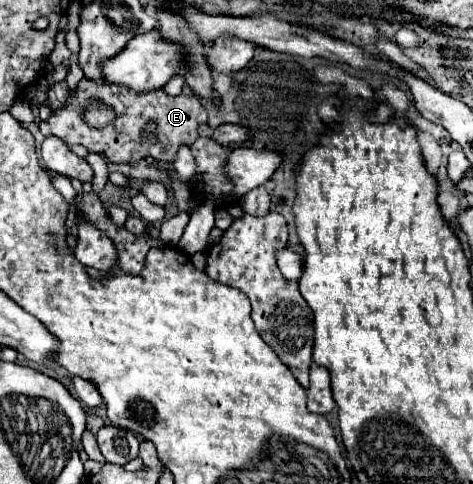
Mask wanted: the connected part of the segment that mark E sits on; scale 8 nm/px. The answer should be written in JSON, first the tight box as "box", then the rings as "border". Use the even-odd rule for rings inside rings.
{"box":[40,79,208,163],"border":[[[82,79],[76,93],[68,97],[68,107],[52,111],[50,119],[40,123],[40,133],[44,137],[54,135],[66,141],[68,145],[80,143],[88,151],[106,157],[110,163],[130,163],[146,157],[154,157],[154,161],[172,163],[176,157],[176,151],[182,145],[190,147],[198,139],[198,125],[206,123],[206,119],[208,119],[206,109],[202,107],[200,99],[194,95],[190,87],[184,87],[182,95],[172,97],[172,95],[166,95],[164,89],[136,93],[132,89],[110,89],[108,85],[94,85],[92,81]],[[96,93],[104,93],[106,105],[110,105],[116,115],[114,121],[102,129],[88,125],[80,115],[80,111],[84,111],[86,105],[90,105],[90,101],[96,99]],[[148,123],[156,123],[156,131],[144,137],[144,127]]]}

